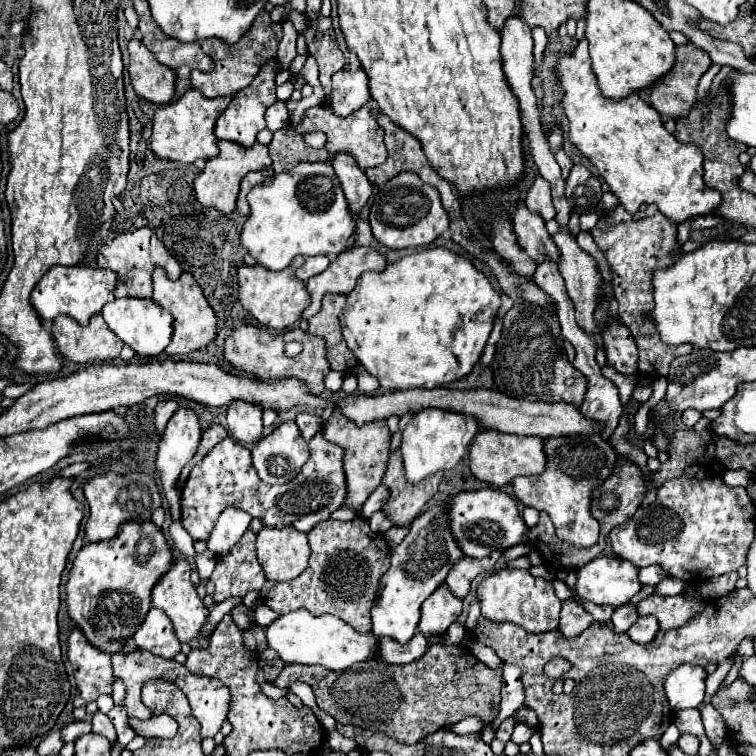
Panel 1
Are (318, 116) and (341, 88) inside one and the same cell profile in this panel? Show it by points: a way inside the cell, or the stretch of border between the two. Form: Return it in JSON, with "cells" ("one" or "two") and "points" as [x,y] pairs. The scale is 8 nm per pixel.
{"cells":"two","points":[[325,103],[325,105],[332,111],[332,114],[341,117],[348,116],[348,114],[354,113],[356,110],[359,110],[362,106],[366,105]]}

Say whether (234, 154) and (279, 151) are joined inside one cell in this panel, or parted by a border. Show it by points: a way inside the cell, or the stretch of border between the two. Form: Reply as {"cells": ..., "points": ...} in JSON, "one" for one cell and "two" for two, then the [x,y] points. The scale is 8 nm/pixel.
{"cells":"two","points":[[236,210],[238,194],[241,188],[242,180],[250,172],[262,171],[271,166],[271,158],[269,155],[268,147]]}

